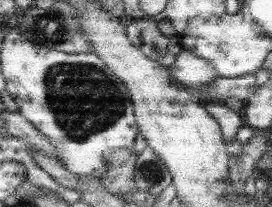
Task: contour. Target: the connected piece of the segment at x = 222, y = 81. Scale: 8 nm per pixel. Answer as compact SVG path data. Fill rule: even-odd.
M253 73L241 77L217 76L197 93L202 101L215 99L224 102L228 97L237 97L245 103L255 92L256 86L256 74Z

